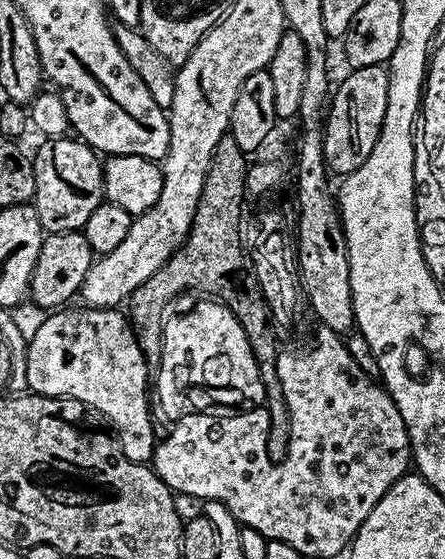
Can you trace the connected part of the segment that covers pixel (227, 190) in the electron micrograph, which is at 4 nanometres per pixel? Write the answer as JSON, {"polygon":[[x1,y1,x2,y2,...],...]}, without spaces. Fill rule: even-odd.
{"polygon":[[228,133,222,137,219,145,215,145,213,163,203,181,203,193,195,209,189,236,154,275,147,277,147,281,143,281,139,289,129,294,127,318,130,327,133,328,133,336,137,338,137,344,145,358,145,366,157,369,161,366,161,337,167,318,165,306,172,299,179,298,184,291,202,291,200,293,202,296,221,303,237,318,239,325,245,328,245,336,257,362,259,377,265,386,264,406,268,408,270,423,275,427,279,425,279,419,281,424,288,424,289,410,287,401,283,397,283,385,279,381,277,368,279,354,277,332,279,331,270,312,270,304,267,299,265,301,263,293,265,291,257,282,254,268,243,246,241,206,246,206,247,203,245,174,250,168,250,164,245,163,245,159,247,159,247,152,239,149,239,145,235,145,232,135]]}

